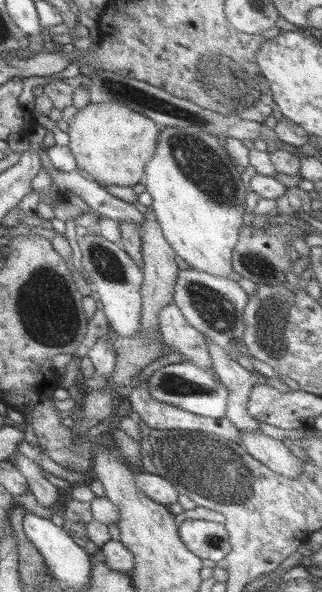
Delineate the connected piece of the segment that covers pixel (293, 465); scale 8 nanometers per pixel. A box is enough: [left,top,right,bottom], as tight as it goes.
[240,430,304,479]

